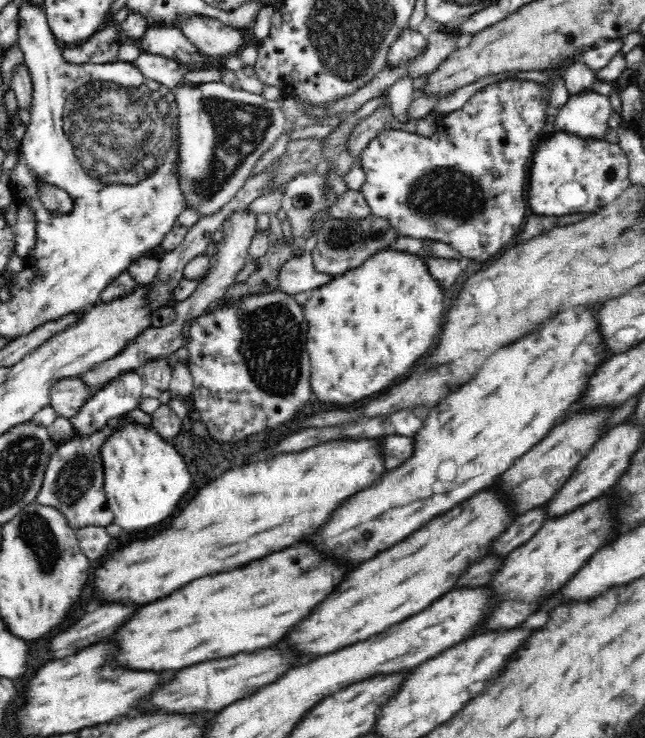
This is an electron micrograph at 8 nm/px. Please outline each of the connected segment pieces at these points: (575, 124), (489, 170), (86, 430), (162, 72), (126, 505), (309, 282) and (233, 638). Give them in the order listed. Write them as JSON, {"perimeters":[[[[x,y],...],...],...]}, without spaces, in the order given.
{"perimeters":[[[[586,89],[570,93],[554,121],[562,131],[602,139],[607,133],[612,111],[608,95]]],[[[504,81],[503,83],[492,83],[471,96],[462,109],[448,114],[447,118],[436,118],[437,132],[431,137],[422,137],[417,133],[408,133],[402,129],[385,129],[380,131],[376,138],[370,141],[370,144],[362,151],[359,156],[359,166],[364,171],[366,180],[361,186],[359,192],[366,200],[371,213],[384,217],[391,221],[391,226],[399,229],[402,236],[413,237],[417,239],[441,240],[450,244],[451,248],[459,252],[463,257],[472,260],[486,260],[494,254],[498,254],[506,244],[512,241],[516,234],[520,233],[520,227],[524,225],[524,214],[526,214],[526,192],[527,180],[529,179],[529,166],[531,156],[534,152],[534,146],[539,142],[538,133],[544,128],[547,115],[544,113],[544,107],[549,104],[550,90],[547,90],[543,83],[536,81]]],[[[135,371],[126,372],[90,396],[80,410],[69,418],[75,434],[79,438],[90,438],[111,419],[138,409],[142,381]]],[[[144,53],[135,60],[134,65],[142,71],[142,75],[174,89],[182,83],[184,76],[190,72],[210,70],[214,68],[214,62],[208,55],[203,55],[203,61],[197,67],[190,67],[188,63],[182,63],[175,58],[158,54]]],[[[118,423],[101,446],[103,489],[116,524],[126,530],[148,530],[176,512],[178,500],[190,488],[184,458],[152,427],[144,423]]],[[[304,250],[280,268],[278,286],[280,290],[293,296],[298,292],[309,293],[333,278],[334,275],[316,272],[311,253]]],[[[298,546],[266,556],[258,562],[250,562],[242,570],[198,578],[176,594],[170,594],[164,600],[138,608],[116,630],[112,638],[112,642],[116,644],[112,662],[114,666],[124,670],[150,670],[170,675],[202,662],[230,658],[240,652],[248,654],[258,648],[266,648],[278,642],[284,634],[288,634],[288,630],[298,622],[298,618],[304,618],[318,602],[322,602],[336,588],[336,584],[342,582],[344,576],[344,570],[322,562],[310,546]]]]}

